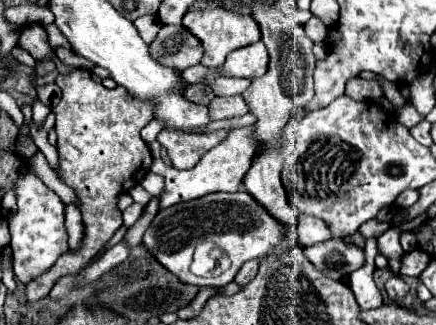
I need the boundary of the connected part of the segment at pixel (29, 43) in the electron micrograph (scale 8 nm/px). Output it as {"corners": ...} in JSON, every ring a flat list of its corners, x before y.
{"corners":[[30,24,30,26,22,26,20,28,20,38,18,38,18,46,24,48,32,58,40,60,40,58,50,58,50,44,48,44,48,36,42,24]]}

